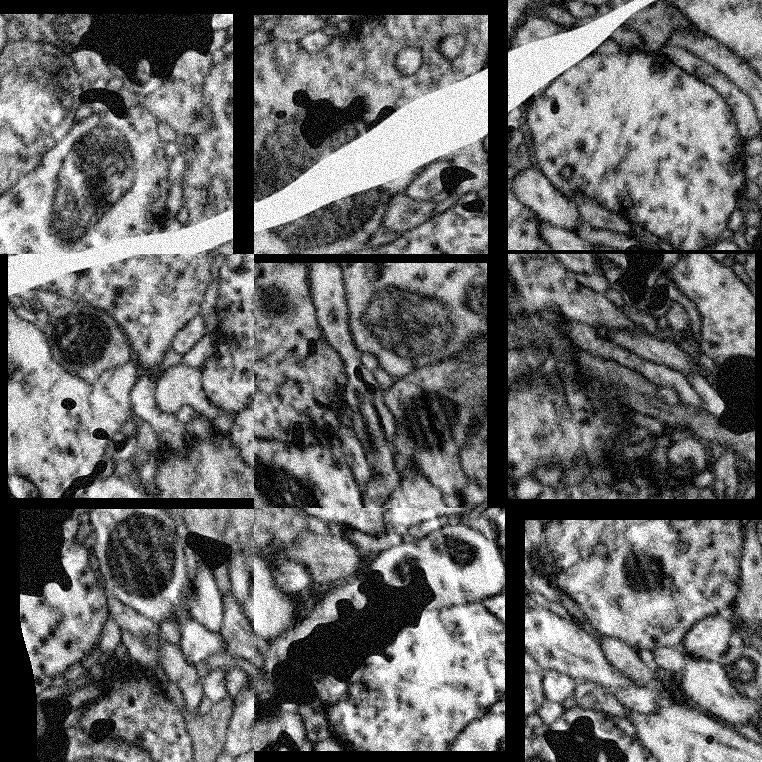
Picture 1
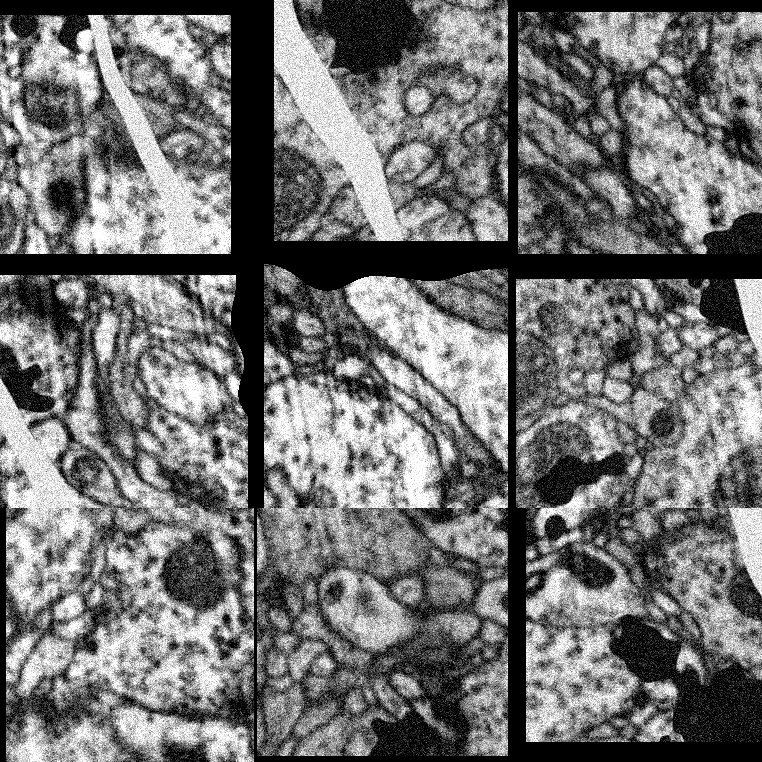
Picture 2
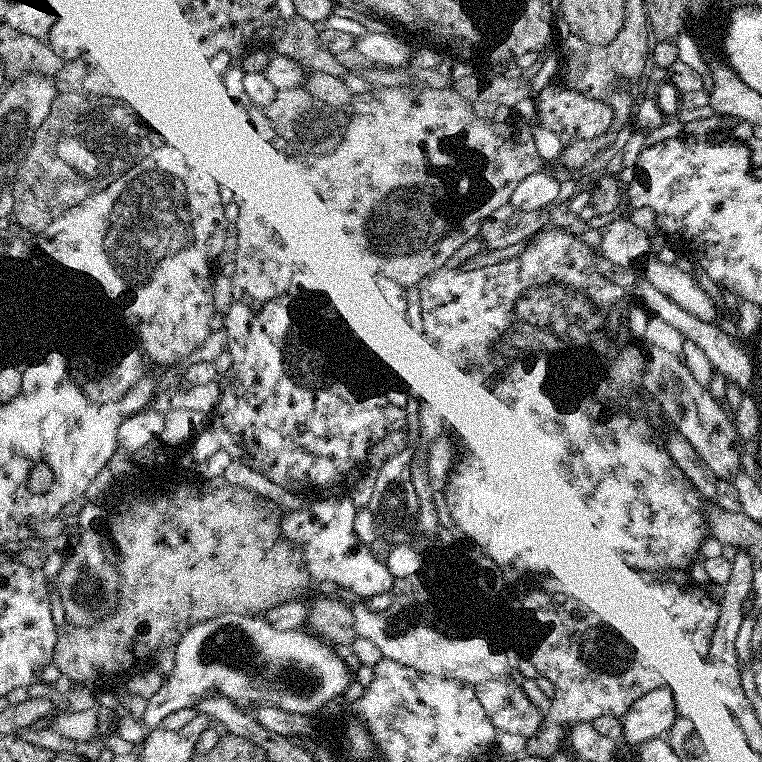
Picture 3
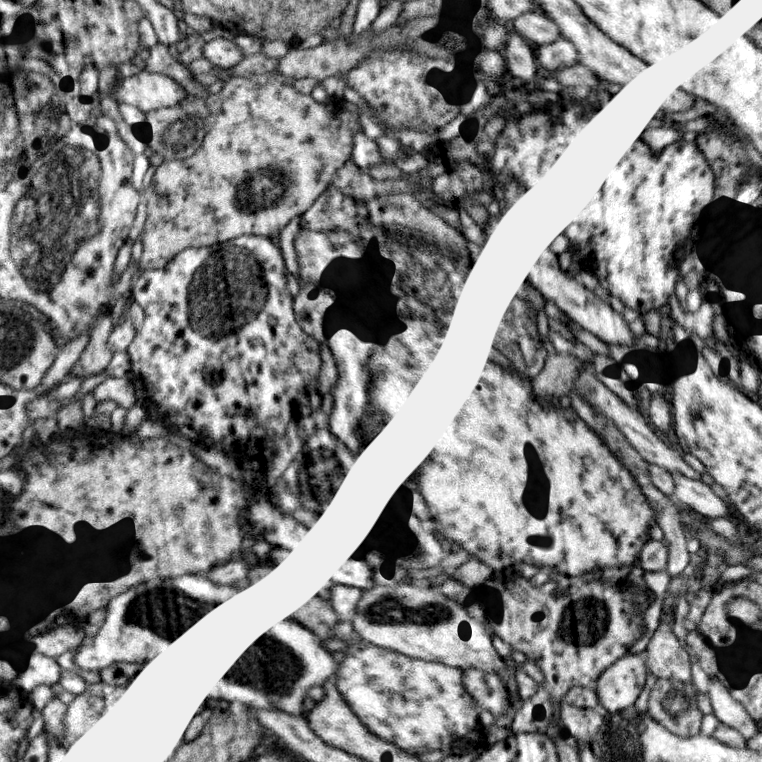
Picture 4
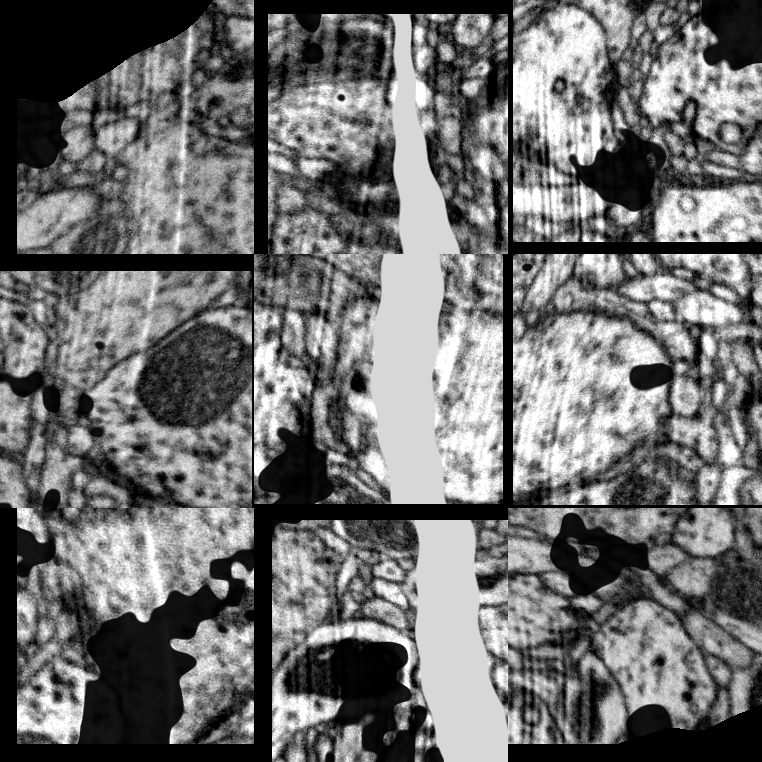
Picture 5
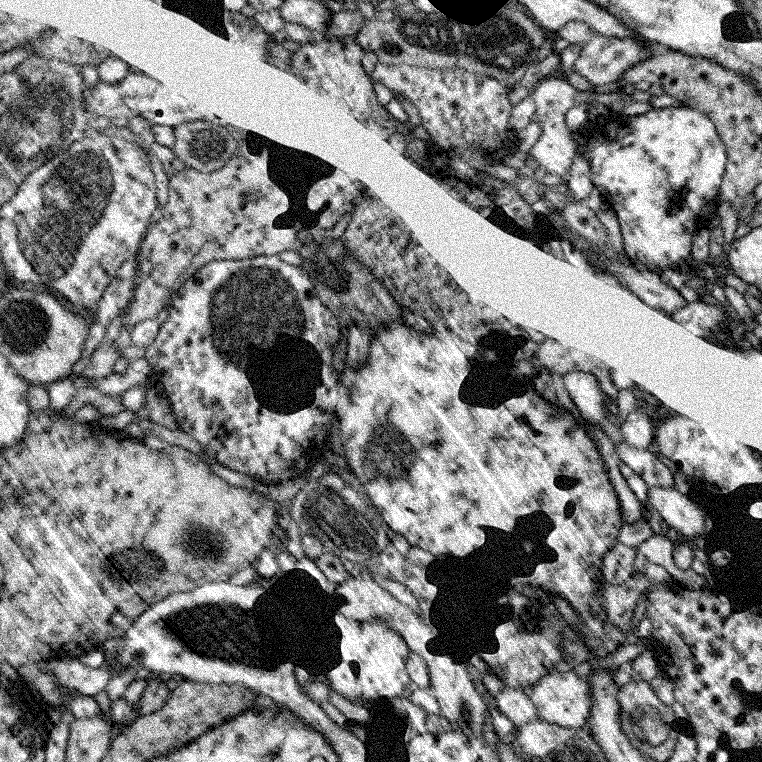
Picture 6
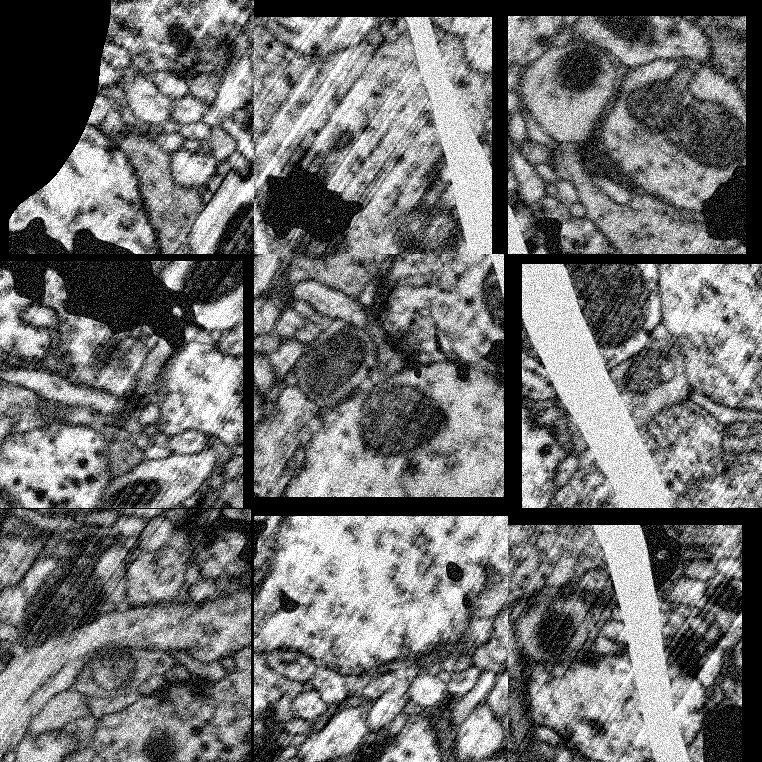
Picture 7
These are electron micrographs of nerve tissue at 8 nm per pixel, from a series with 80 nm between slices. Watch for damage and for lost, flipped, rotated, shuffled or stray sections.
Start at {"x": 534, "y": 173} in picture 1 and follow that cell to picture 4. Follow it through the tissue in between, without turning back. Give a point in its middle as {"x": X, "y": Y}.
{"x": 541, "y": 267}

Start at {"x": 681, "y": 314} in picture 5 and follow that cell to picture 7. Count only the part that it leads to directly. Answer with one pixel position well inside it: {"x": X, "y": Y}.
{"x": 338, "y": 738}

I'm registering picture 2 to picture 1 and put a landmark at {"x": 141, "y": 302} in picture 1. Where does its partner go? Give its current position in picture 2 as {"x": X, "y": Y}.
{"x": 25, "y": 566}

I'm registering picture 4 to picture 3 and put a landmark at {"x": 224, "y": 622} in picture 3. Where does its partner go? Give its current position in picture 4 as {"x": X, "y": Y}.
{"x": 151, "y": 581}

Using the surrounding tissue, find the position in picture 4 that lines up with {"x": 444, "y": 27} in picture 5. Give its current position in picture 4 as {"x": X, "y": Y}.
{"x": 531, "y": 42}

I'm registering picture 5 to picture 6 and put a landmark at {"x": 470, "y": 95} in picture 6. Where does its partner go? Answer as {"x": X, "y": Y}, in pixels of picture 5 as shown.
{"x": 339, "y": 109}

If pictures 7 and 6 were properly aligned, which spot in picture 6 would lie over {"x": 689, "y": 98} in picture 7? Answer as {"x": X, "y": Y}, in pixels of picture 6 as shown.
{"x": 43, "y": 214}

